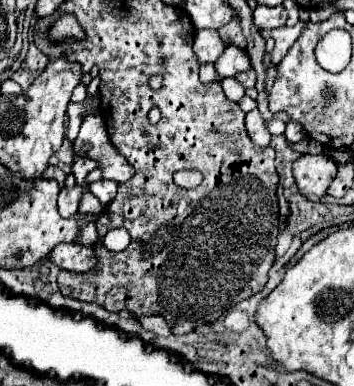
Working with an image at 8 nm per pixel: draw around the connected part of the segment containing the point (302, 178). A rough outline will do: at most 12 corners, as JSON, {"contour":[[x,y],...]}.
{"contour":[[301,155],[293,175],[301,195],[321,199],[337,175],[327,155]]}

